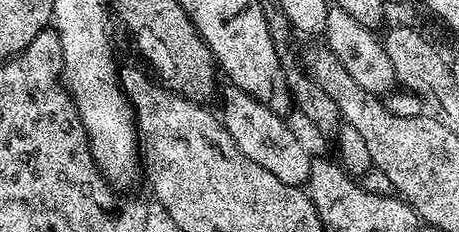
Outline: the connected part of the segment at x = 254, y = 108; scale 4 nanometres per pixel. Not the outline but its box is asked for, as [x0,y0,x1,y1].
[221,85,313,186]

